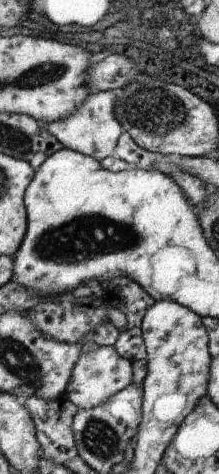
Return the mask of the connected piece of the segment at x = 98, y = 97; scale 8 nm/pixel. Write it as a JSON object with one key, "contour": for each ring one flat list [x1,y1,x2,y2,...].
{"contour":[[97,91,70,116,55,122,41,121,41,125,54,137,57,137,64,148,86,154,101,162,116,154,119,139,125,132,115,117,115,105,116,95,113,91]]}

